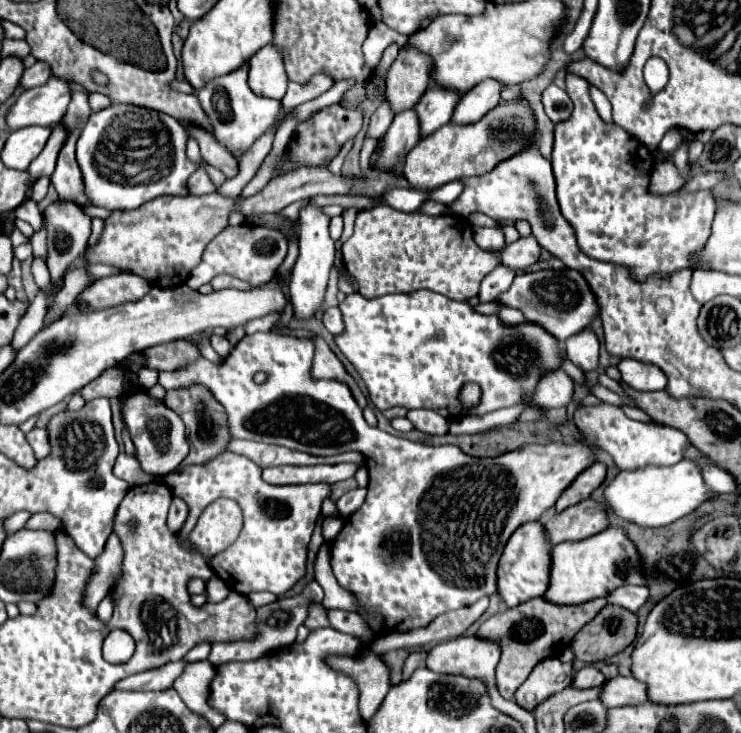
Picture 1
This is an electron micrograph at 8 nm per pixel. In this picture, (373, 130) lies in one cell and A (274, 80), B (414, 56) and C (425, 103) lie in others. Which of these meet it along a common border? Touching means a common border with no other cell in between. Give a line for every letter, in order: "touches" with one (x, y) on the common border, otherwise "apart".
A: apart
B: touches (390, 107)
C: apart

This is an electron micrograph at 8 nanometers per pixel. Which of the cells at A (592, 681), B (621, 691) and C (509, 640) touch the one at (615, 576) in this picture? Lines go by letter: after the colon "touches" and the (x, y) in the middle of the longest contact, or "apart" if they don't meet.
A: apart
B: apart
C: touches (570, 604)

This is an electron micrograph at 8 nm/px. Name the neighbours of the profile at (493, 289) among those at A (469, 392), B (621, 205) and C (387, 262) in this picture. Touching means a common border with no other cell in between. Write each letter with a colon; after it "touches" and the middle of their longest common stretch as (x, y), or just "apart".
A: apart
B: apart
C: touches (485, 276)

